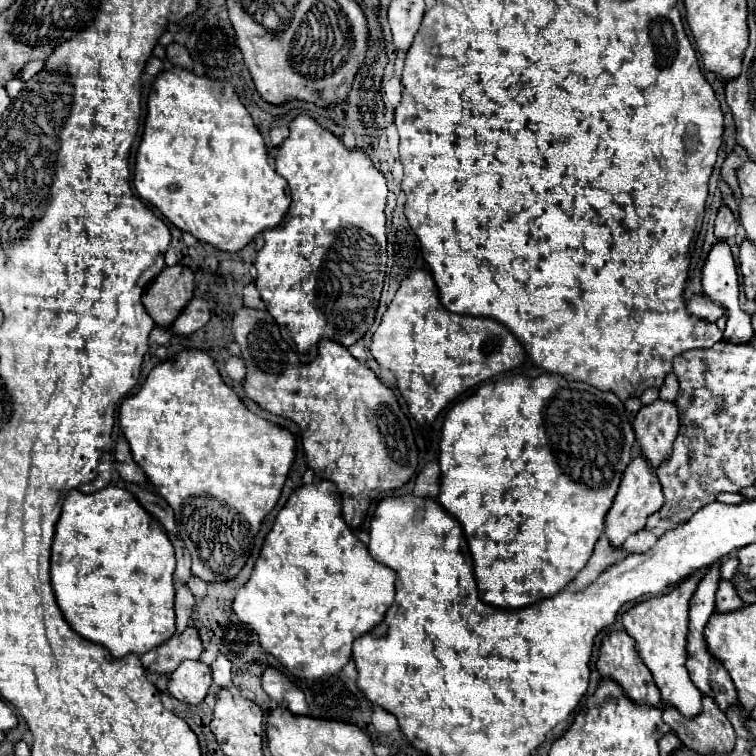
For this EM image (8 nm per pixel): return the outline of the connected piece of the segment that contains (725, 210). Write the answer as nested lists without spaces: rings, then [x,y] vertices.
[[[723,203],[717,211],[717,219],[715,219],[715,237],[719,241],[731,241],[735,237],[735,229],[737,229],[737,223],[735,223],[735,217],[731,213],[731,209]]]

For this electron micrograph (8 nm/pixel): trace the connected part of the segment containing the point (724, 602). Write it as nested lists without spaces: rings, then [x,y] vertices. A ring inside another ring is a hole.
[[[721,581],[719,591],[717,591],[717,611],[729,613],[729,611],[737,611],[741,607],[743,607],[743,601],[739,599],[733,585],[729,581]]]

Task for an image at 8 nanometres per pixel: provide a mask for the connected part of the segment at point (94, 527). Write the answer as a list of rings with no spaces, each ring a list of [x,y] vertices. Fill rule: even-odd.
[[[105,487],[91,495],[71,489],[67,493],[55,529],[51,585],[61,613],[81,637],[105,645],[113,657],[125,657],[127,653],[143,655],[171,639],[175,633],[173,571],[175,555],[165,529],[149,511],[141,507],[129,489]]]

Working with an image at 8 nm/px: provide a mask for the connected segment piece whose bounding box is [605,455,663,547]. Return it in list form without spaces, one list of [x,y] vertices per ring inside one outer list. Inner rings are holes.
[[[637,455],[631,459],[631,463],[627,465],[623,477],[621,477],[621,485],[619,485],[619,491],[615,495],[615,501],[607,513],[607,519],[605,519],[605,533],[609,535],[611,539],[611,545],[619,547],[623,545],[623,541],[641,531],[647,523],[647,517],[655,511],[659,511],[663,505],[663,491],[661,491],[661,483],[657,481],[657,475],[653,471],[653,467],[645,461],[645,457]]]

